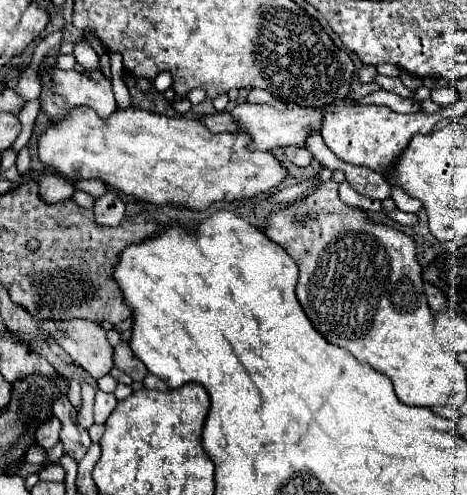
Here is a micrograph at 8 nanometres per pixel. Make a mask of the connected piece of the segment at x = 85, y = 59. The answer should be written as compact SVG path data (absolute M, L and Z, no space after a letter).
M81 42L79 46L75 44L73 56L75 56L77 64L81 64L83 68L97 68L97 66L99 66L99 62L97 62L97 52L95 52L89 44L85 44L85 42Z

